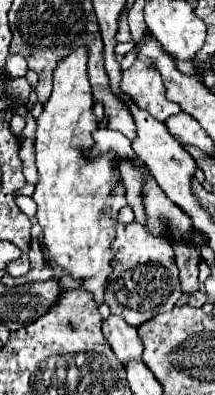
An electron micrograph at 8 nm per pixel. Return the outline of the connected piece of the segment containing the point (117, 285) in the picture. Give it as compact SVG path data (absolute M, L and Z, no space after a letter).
M119 223L117 237L111 243L115 251L113 271L105 283L105 301L113 315L121 315L133 327L139 327L153 315L171 311L177 299L183 295L179 285L179 269L175 265L175 253L167 239L151 235L141 223Z

